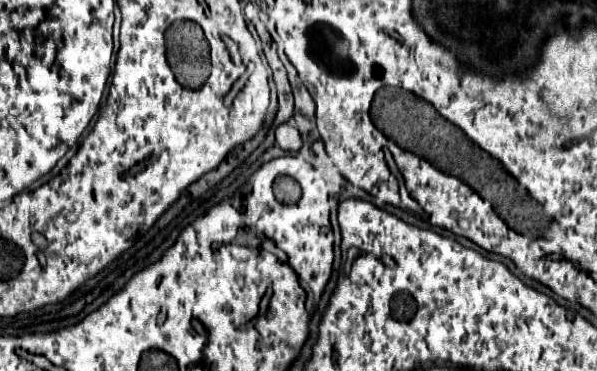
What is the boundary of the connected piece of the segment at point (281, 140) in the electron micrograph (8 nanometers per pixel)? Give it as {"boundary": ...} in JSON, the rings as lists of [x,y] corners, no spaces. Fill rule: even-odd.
{"boundary":[[[279,125],[277,131],[275,131],[275,137],[277,137],[277,145],[283,151],[291,153],[291,151],[299,151],[303,147],[301,135],[293,125]]]}

